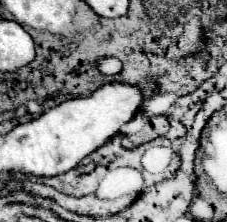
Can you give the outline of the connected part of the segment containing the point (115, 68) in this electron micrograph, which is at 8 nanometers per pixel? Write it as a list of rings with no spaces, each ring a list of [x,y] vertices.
[[[102,58],[102,60],[98,60],[100,62],[100,72],[102,74],[118,74],[120,72],[120,68],[122,68],[122,64],[120,64],[120,60],[116,60],[116,58]]]

